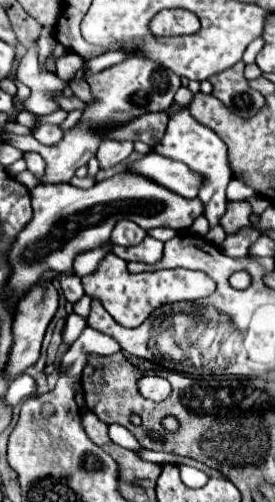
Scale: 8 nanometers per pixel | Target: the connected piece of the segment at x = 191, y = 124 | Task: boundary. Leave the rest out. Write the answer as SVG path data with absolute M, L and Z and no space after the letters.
M179 108L177 112L173 112L169 116L169 124L167 124L167 132L163 136L163 140L153 148L157 154L165 156L165 158L173 158L179 162L185 162L187 168L199 170L203 182L199 188L199 198L205 204L205 216L209 220L211 226L217 226L219 218L225 212L225 188L231 180L231 170L227 164L227 146L223 144L223 140L207 126L201 126L189 112L189 108Z

